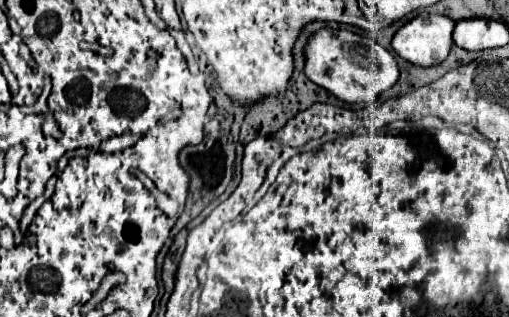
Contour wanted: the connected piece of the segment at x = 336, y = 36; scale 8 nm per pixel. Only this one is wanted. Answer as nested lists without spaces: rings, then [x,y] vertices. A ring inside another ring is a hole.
[[[325,28],[315,32],[307,44],[305,74],[311,82],[329,90],[335,98],[347,104],[363,102],[365,106],[373,106],[375,100],[399,80],[399,66],[393,54],[373,38],[363,38],[349,30]]]

